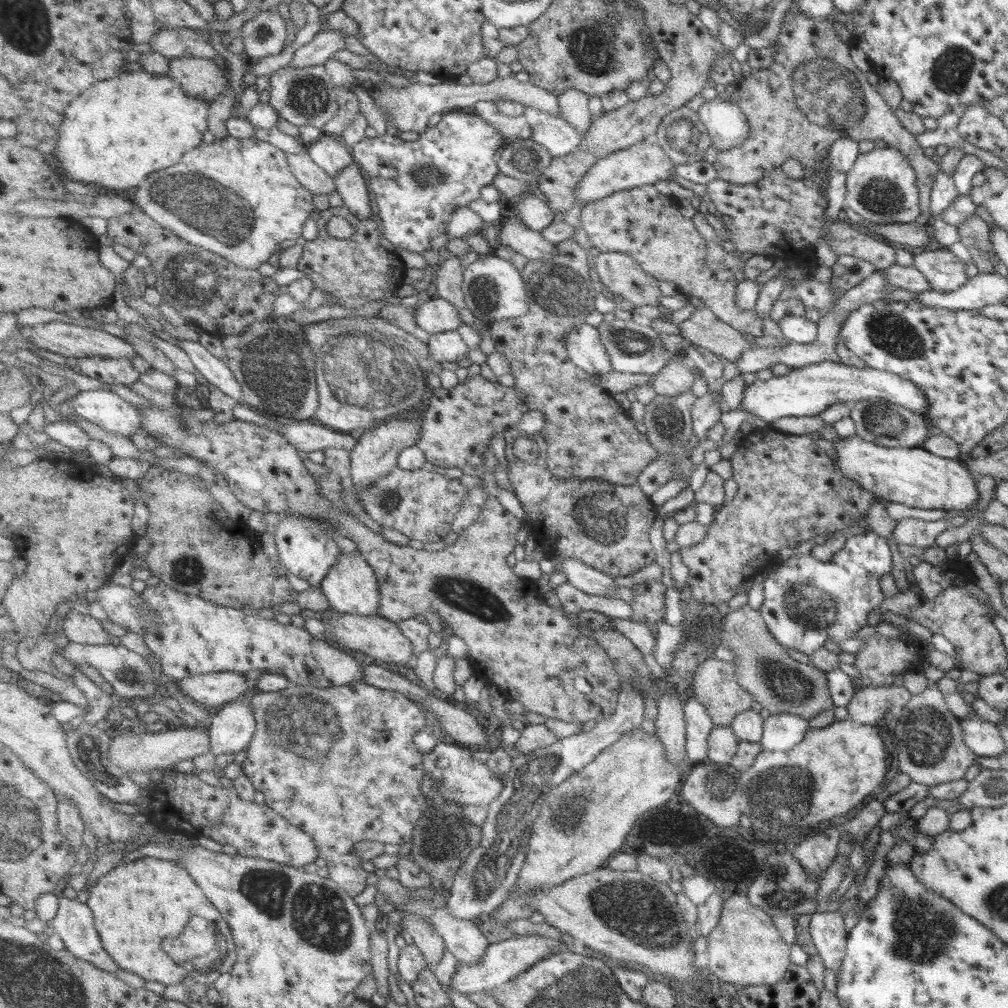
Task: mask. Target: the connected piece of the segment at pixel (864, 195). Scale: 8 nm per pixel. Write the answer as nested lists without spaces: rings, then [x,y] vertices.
[[[886,146],[858,154],[852,169],[846,173],[845,207],[859,214],[863,219],[876,224],[914,223],[920,216],[919,189],[912,166],[898,149]]]

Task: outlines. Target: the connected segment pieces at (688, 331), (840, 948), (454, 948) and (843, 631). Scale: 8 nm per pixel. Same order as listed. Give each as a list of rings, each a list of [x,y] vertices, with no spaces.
[[[697,296],[689,298],[694,305],[694,316],[679,324],[680,334],[692,344],[706,348],[725,358],[727,362],[737,362],[740,355],[750,348],[750,342],[733,326],[720,320]]]
[[[840,910],[811,913],[809,933],[825,970],[839,973],[845,957],[848,931]]]
[[[422,899],[410,903],[407,910],[431,922],[445,937],[447,948],[459,962],[477,965],[486,956],[491,945],[486,934],[474,922],[459,919],[448,904],[436,908],[432,903]]]
[[[874,531],[863,532],[845,539],[845,545],[828,562],[820,562],[812,553],[793,555],[778,564],[776,574],[763,582],[764,603],[758,610],[772,637],[785,649],[812,655],[823,648],[826,640],[846,641],[854,638],[857,630],[869,625],[870,613],[882,605],[885,595],[880,590],[880,579],[892,572],[890,544]]]

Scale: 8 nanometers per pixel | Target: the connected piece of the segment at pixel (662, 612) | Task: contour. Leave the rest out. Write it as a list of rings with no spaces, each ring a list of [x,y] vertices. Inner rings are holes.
[[[650,580],[633,587],[636,596],[630,603],[634,608],[634,615],[630,620],[648,626],[657,639],[659,638],[657,628],[661,627],[668,614],[666,610],[668,608],[666,606],[668,588],[663,580]]]

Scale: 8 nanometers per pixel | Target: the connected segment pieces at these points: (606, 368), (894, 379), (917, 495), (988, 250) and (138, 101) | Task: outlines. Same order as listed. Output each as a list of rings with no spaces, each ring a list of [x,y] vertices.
[[[588,323],[579,324],[570,331],[567,344],[570,358],[586,372],[600,376],[615,369],[598,327]]]
[[[822,361],[816,364],[809,364],[802,368],[790,369],[790,372],[786,375],[774,376],[770,380],[756,379],[752,385],[748,385],[744,389],[743,409],[739,410],[739,412],[754,413],[754,416],[759,416],[762,420],[771,424],[775,420],[790,416],[816,416],[834,404],[851,404],[858,400],[868,399],[877,399],[883,402],[897,404],[915,412],[923,418],[928,416],[929,412],[929,400],[922,393],[922,390],[916,388],[910,380],[902,380],[900,376],[896,376],[894,373],[876,370],[868,366],[857,368],[841,362],[835,363],[832,361]]]
[[[854,434],[833,443],[836,451],[835,465],[856,484],[870,491],[877,498],[889,502],[907,504],[912,508],[928,511],[962,510],[976,507],[980,498],[972,473],[967,470],[962,459],[952,460],[936,456],[922,447],[887,447],[866,442]]]
[[[974,213],[969,216],[969,219],[963,220],[957,228],[960,240],[970,252],[972,261],[979,272],[994,273],[992,259],[998,256],[992,249],[988,224]]]
[[[144,68],[112,80],[99,80],[70,105],[52,162],[60,173],[76,182],[98,184],[110,190],[139,188],[154,173],[176,166],[186,154],[202,146],[210,128],[210,104],[190,96],[171,75],[159,75]]]

